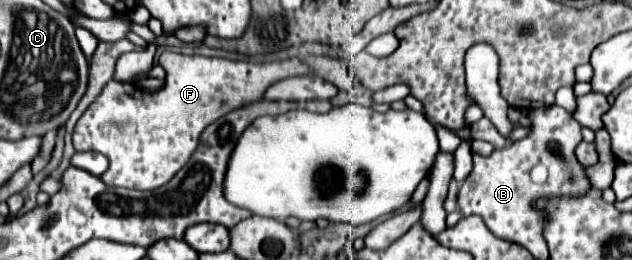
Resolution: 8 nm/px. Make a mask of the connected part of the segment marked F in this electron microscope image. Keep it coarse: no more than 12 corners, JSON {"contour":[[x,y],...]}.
{"contour":[[163,52],[161,90],[113,80],[75,126],[105,184],[155,190],[207,124],[257,102],[299,58]]}

